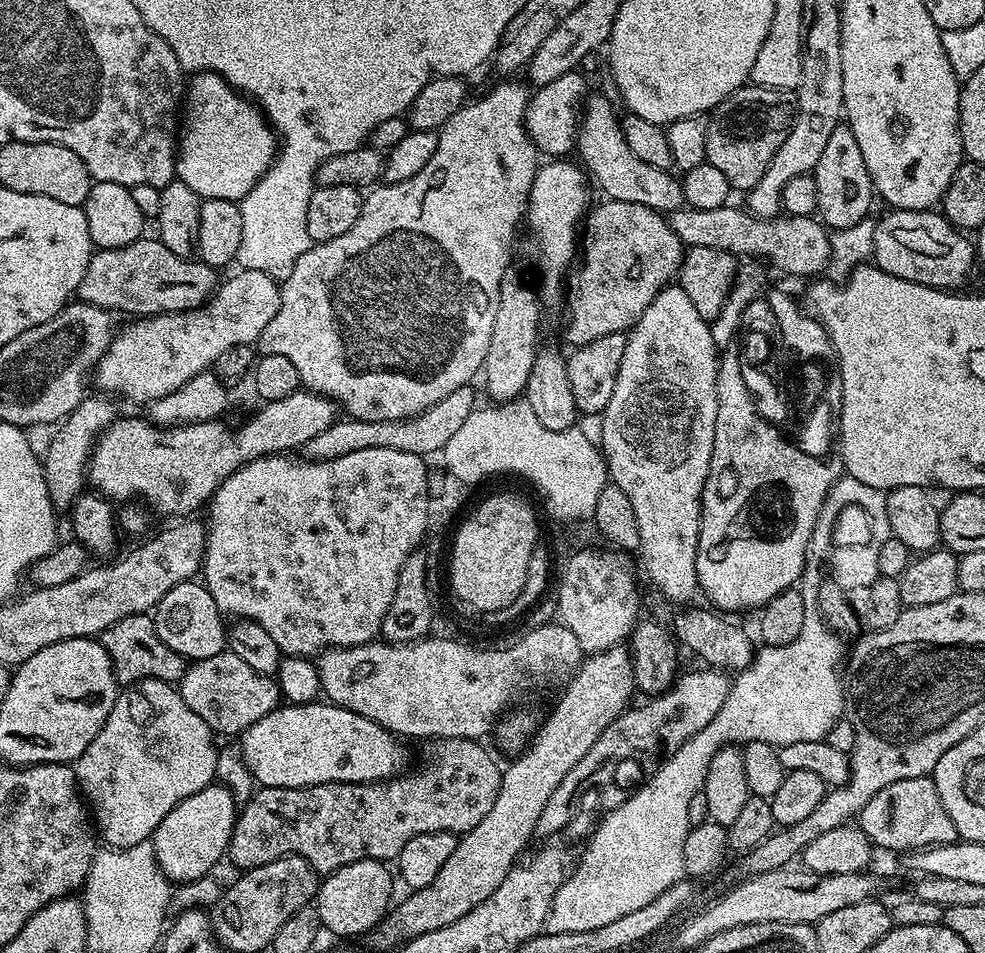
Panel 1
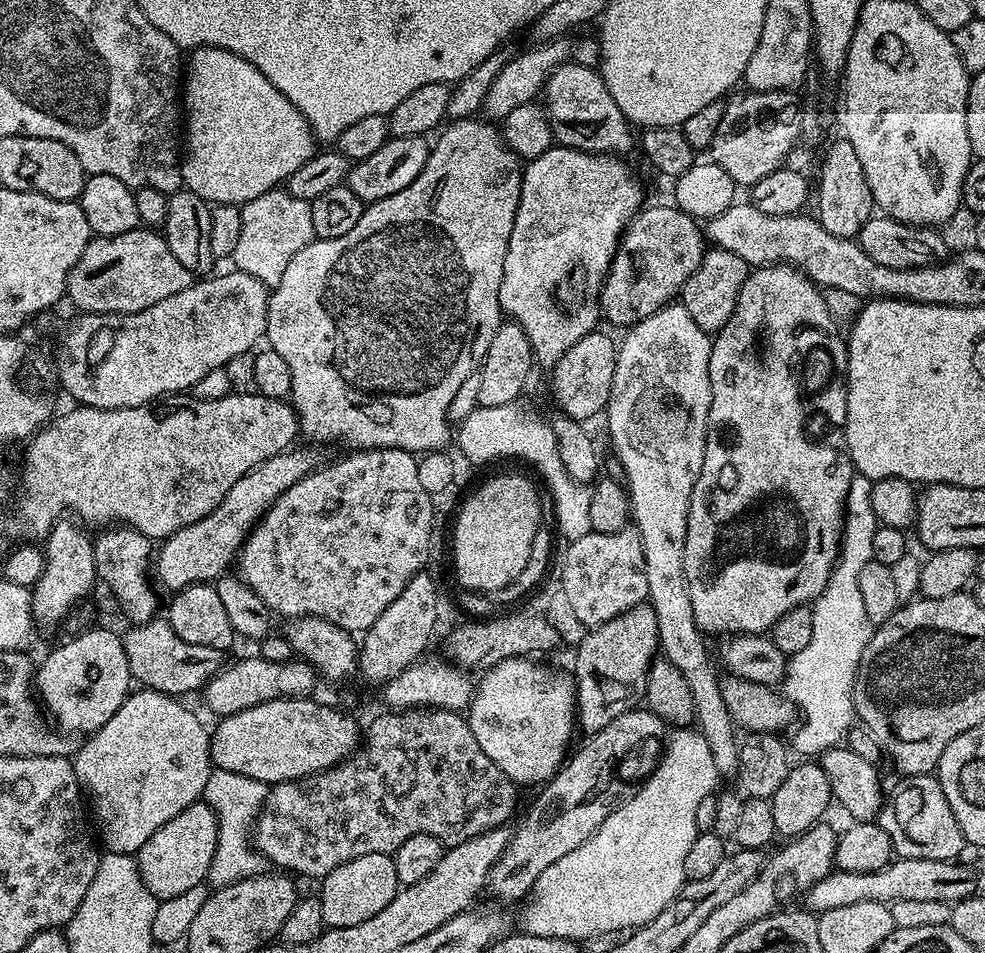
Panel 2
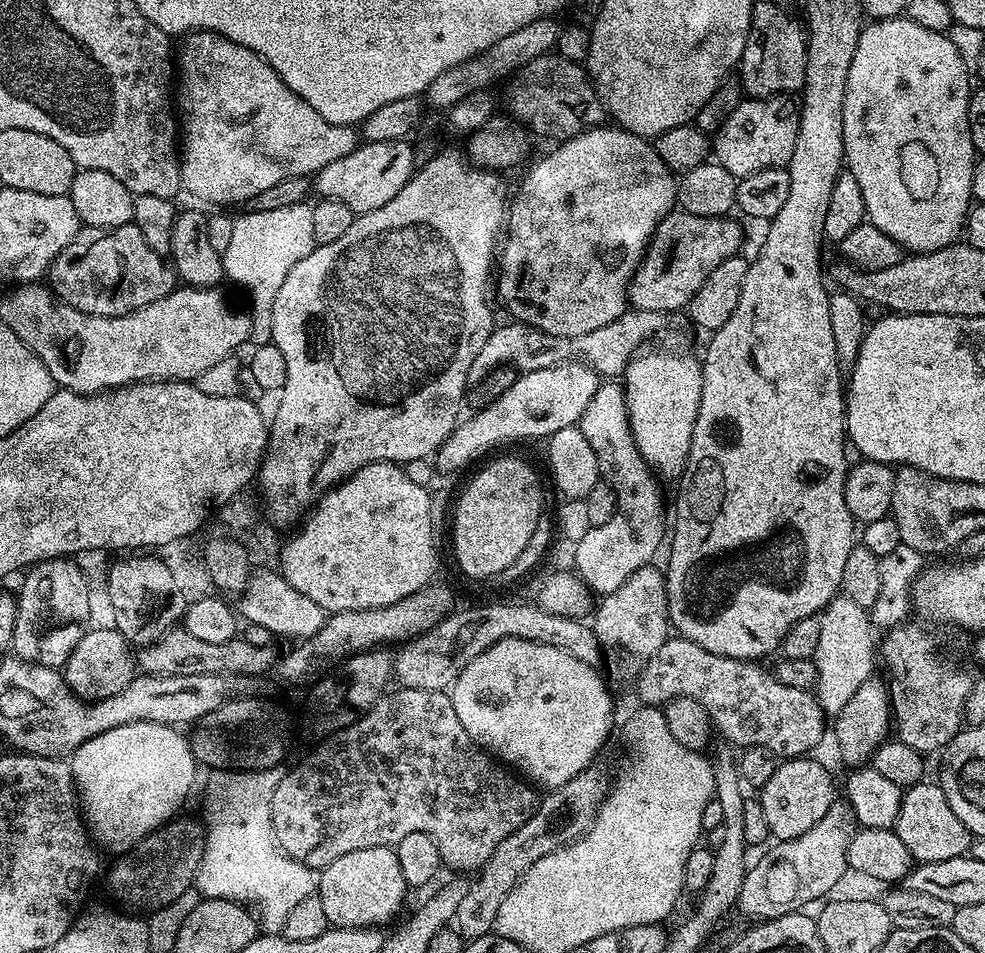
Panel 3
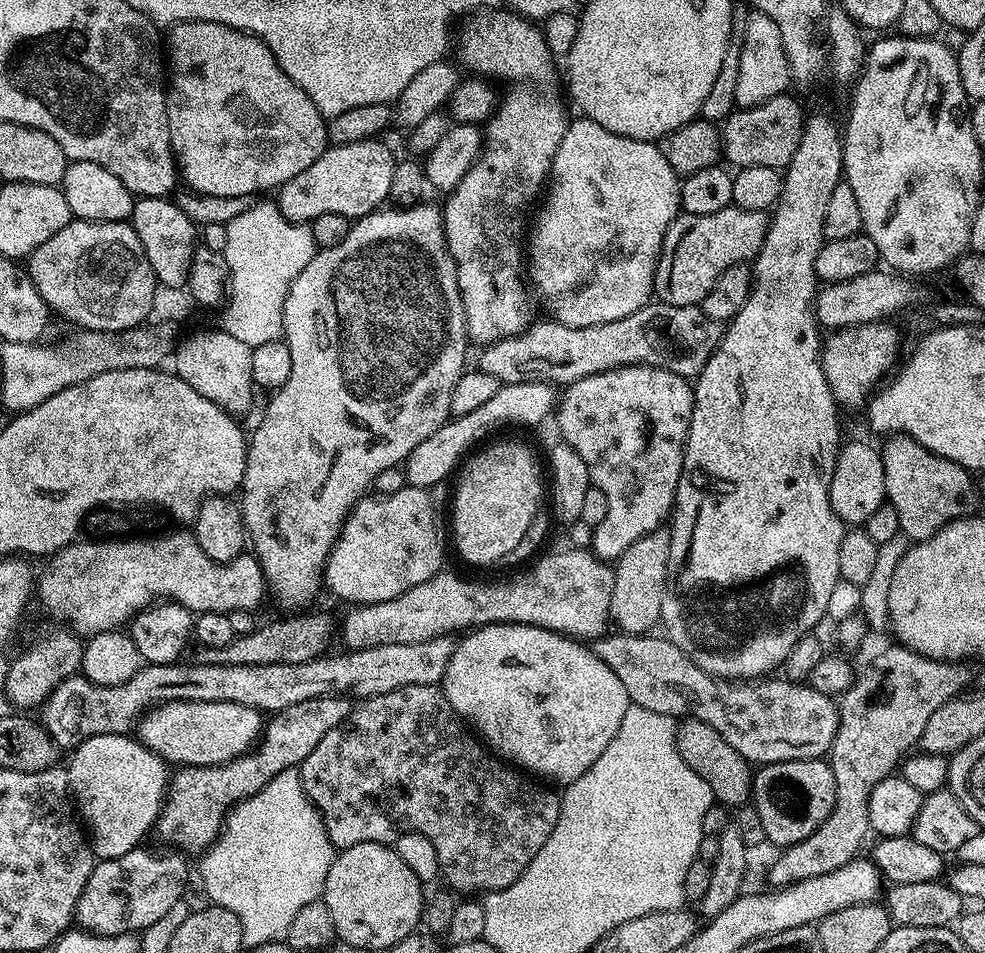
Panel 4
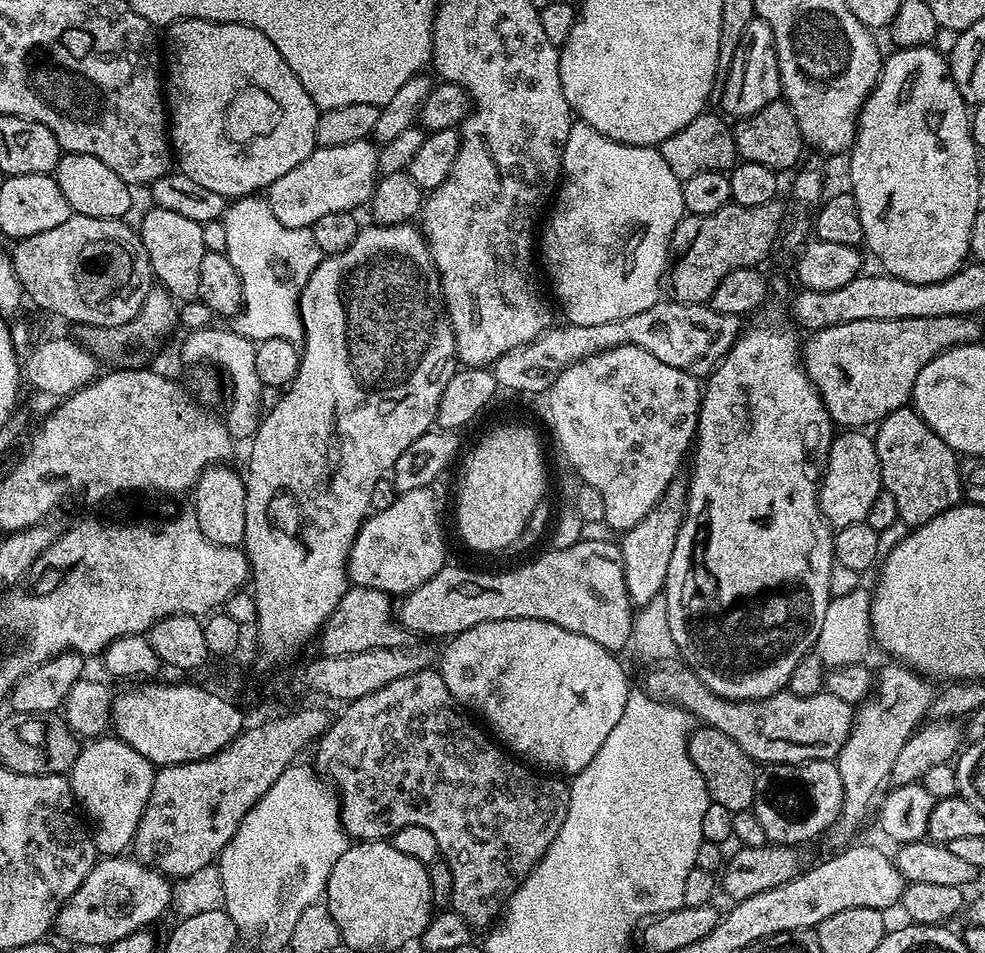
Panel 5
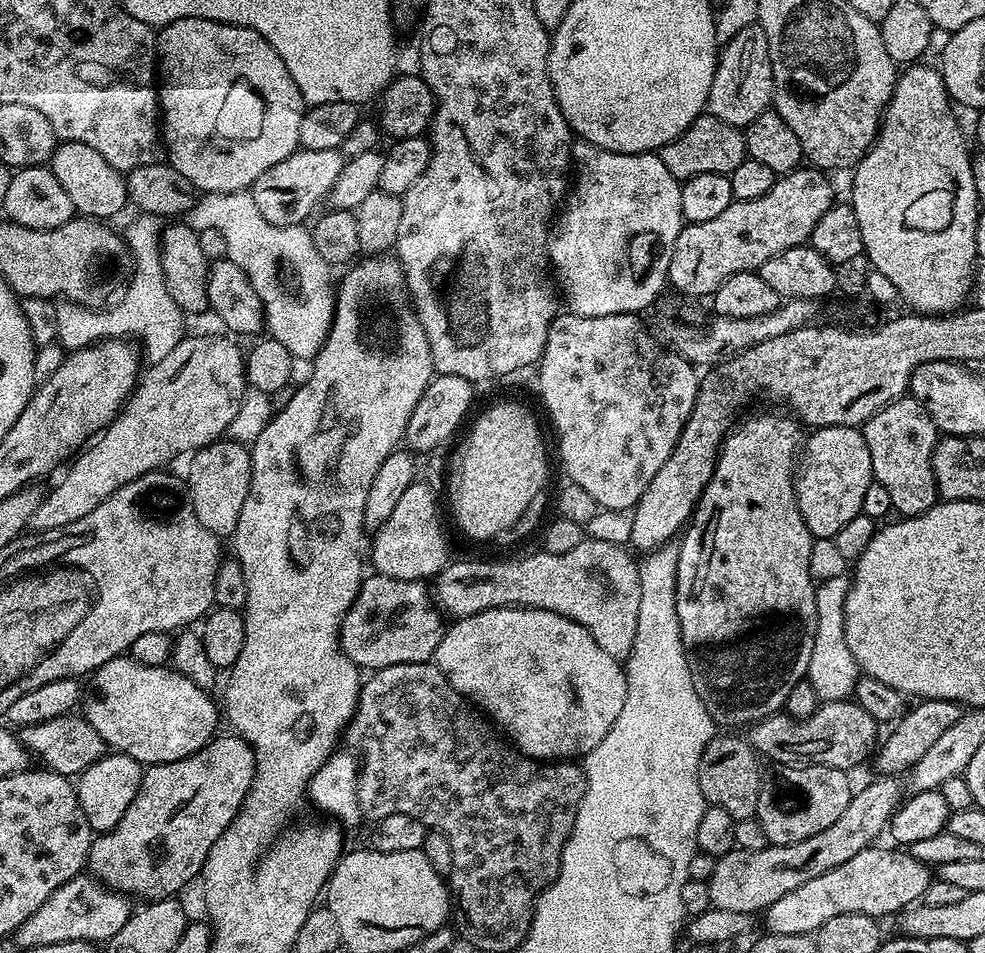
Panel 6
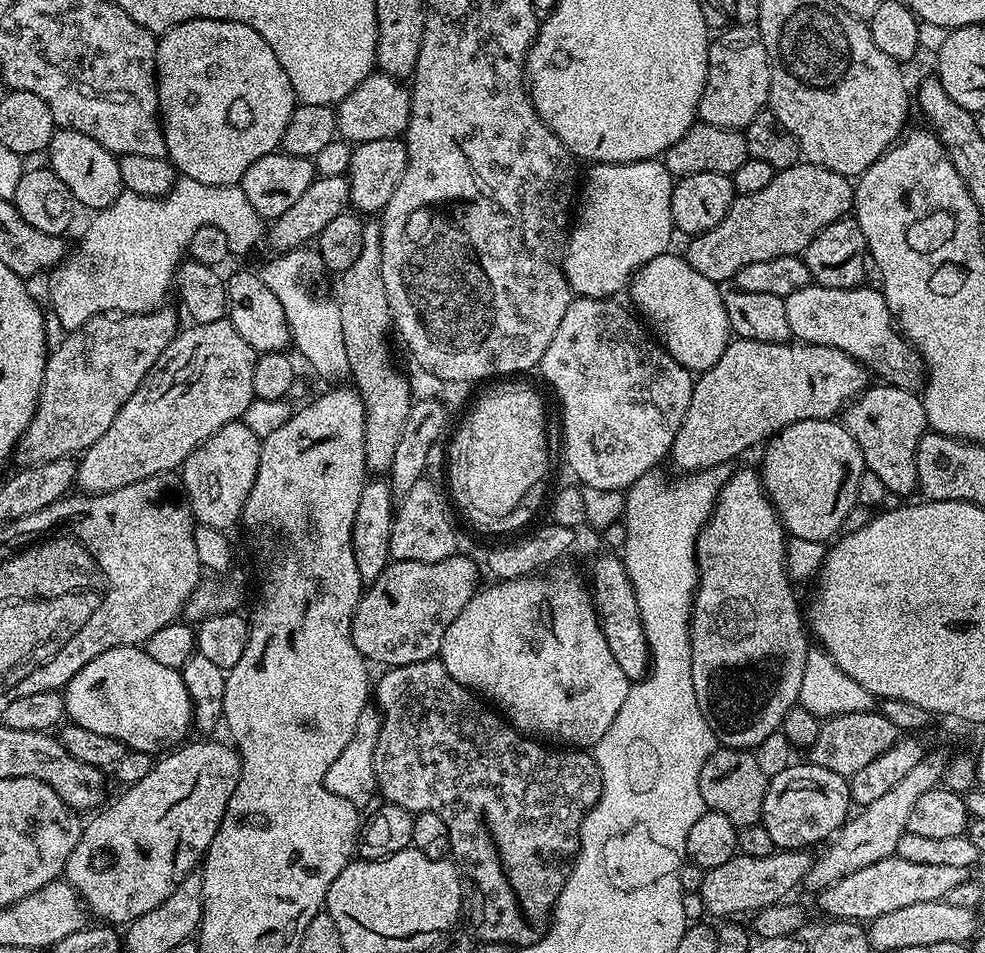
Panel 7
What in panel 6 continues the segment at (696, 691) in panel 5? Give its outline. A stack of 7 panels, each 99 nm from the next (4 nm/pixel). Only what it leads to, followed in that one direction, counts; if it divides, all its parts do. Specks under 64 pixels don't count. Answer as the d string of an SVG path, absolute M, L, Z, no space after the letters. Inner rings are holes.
M855 699L826 700L814 710L814 714L810 714L810 718L805 720L795 720L793 716L787 714L767 716L764 720L759 720L756 724L751 725L750 743L761 757L769 756L770 759L776 760L772 762L780 766L817 764L818 766L853 770L852 768L858 767L867 756L869 759L873 755L878 744L876 731L878 731L876 720L870 718L870 714L866 714L866 710L862 710L862 706L858 706Z

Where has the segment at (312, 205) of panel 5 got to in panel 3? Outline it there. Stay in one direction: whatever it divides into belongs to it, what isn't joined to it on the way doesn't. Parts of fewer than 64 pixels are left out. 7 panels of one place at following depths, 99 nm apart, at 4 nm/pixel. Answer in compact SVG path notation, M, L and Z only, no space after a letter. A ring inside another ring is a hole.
M407 139L373 144L364 142L346 154L346 158L338 158L338 162L330 162L330 166L317 172L314 192L317 197L326 200L346 202L346 206L357 214L378 210L378 206L386 206L386 202L390 202L390 198L406 186L416 167L413 145Z

